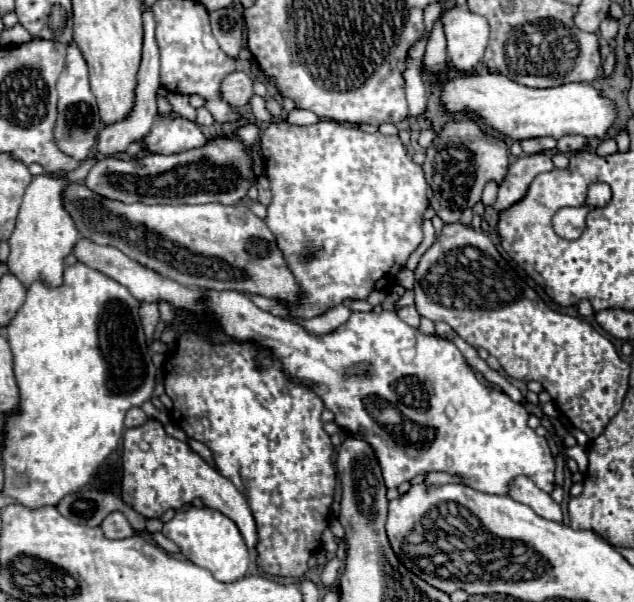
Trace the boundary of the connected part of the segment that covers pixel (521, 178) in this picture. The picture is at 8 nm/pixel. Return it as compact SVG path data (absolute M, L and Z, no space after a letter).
M544 153L518 157L510 165L504 181L500 183L500 191L498 191L498 199L494 203L494 209L500 213L500 211L506 211L508 207L512 207L512 203L518 203L520 199L524 199L532 179L536 175L552 171L552 169L554 169L554 163Z

